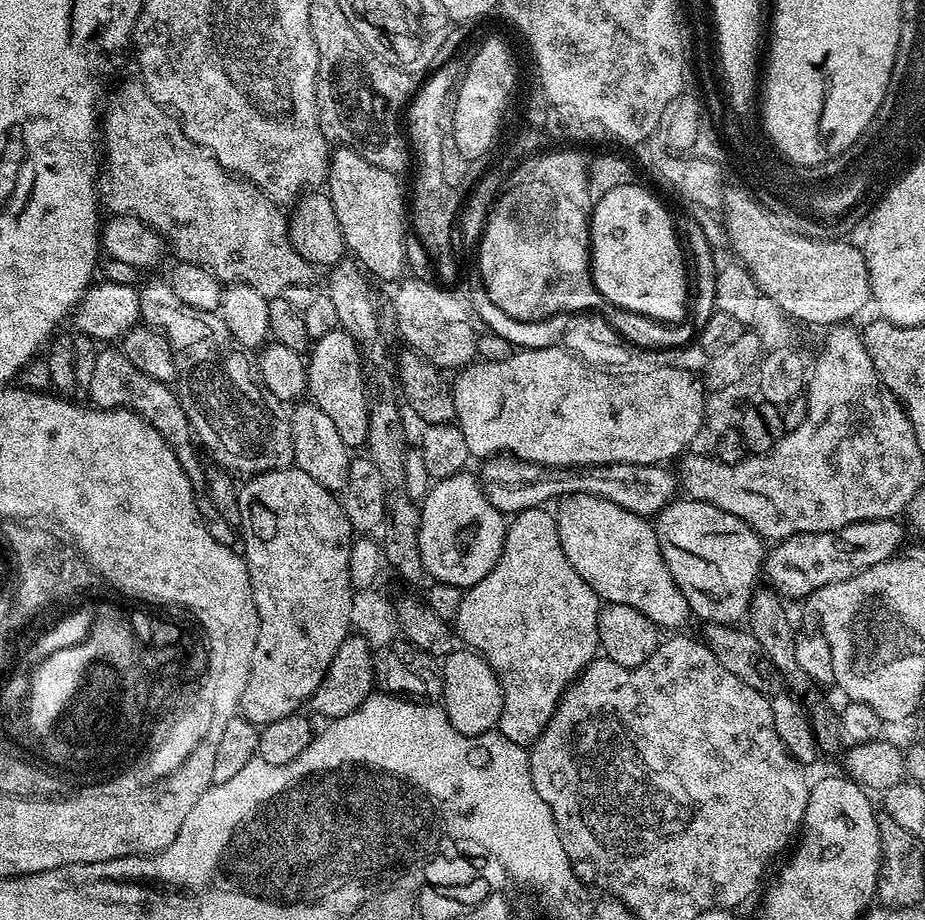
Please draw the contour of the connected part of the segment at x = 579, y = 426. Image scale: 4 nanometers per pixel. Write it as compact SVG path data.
M563 346L552 348L530 349L513 351L506 362L473 362L467 367L459 369L451 381L452 397L454 398L454 410L456 411L455 423L459 425L462 434L466 438L466 446L469 447L473 457L495 457L497 454L511 454L520 460L528 460L530 463L542 464L545 468L591 468L594 464L658 464L663 465L664 460L675 461L683 457L689 451L688 448L696 440L696 435L701 434L704 428L700 422L700 390L692 382L691 376L683 372L671 369L653 370L646 376L630 376L630 378L606 378L596 373L595 367L588 368L583 359L573 356Z

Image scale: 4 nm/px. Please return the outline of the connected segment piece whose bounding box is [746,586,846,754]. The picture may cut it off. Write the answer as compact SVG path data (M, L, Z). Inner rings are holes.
M768 586L757 587L756 593L752 596L752 601L748 607L746 617L747 627L752 636L758 638L760 645L767 651L767 657L771 659L772 665L777 672L782 675L787 691L792 694L801 694L800 692L810 691L806 698L803 697L802 703L808 720L811 722L811 728L815 734L817 749L821 753L836 754L843 751L846 737L841 726L841 718L837 707L835 708L824 698L819 689L813 688L813 682L808 673L806 673L798 662L795 661L794 646L796 645L796 634L792 632L792 624L788 621L788 612L784 609L785 601L779 592Z

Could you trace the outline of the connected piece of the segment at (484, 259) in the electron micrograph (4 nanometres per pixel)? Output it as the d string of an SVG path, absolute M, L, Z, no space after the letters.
M564 146L559 150L561 152L544 150L530 155L510 172L506 187L488 212L478 243L478 269L486 293L510 318L526 323L548 319L552 315L592 314L597 311L598 293L592 280L590 255L590 225L594 207L590 191L587 190L590 160L588 156L575 152L577 149L572 146Z

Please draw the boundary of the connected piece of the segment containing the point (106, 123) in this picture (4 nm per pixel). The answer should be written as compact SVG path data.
M143 83L124 84L116 92L116 97L107 104L102 112L102 171L98 177L98 192L102 197L102 204L109 209L112 214L127 214L138 218L146 226L153 228L154 231L164 239L165 245L176 255L175 259L181 264L193 264L194 266L202 266L206 270L210 270L225 285L245 284L258 290L258 294L269 298L280 298L283 291L287 287L295 284L307 285L314 272L313 265L306 262L306 258L302 258L302 254L298 254L298 250L293 246L292 239L288 236L289 217L286 215L285 209L278 206L271 200L265 192L258 190L247 180L240 179L227 172L224 167L213 158L206 149L198 146L184 132L184 128L180 125L173 113L167 108L163 108L161 104L155 104L148 92L144 89Z

